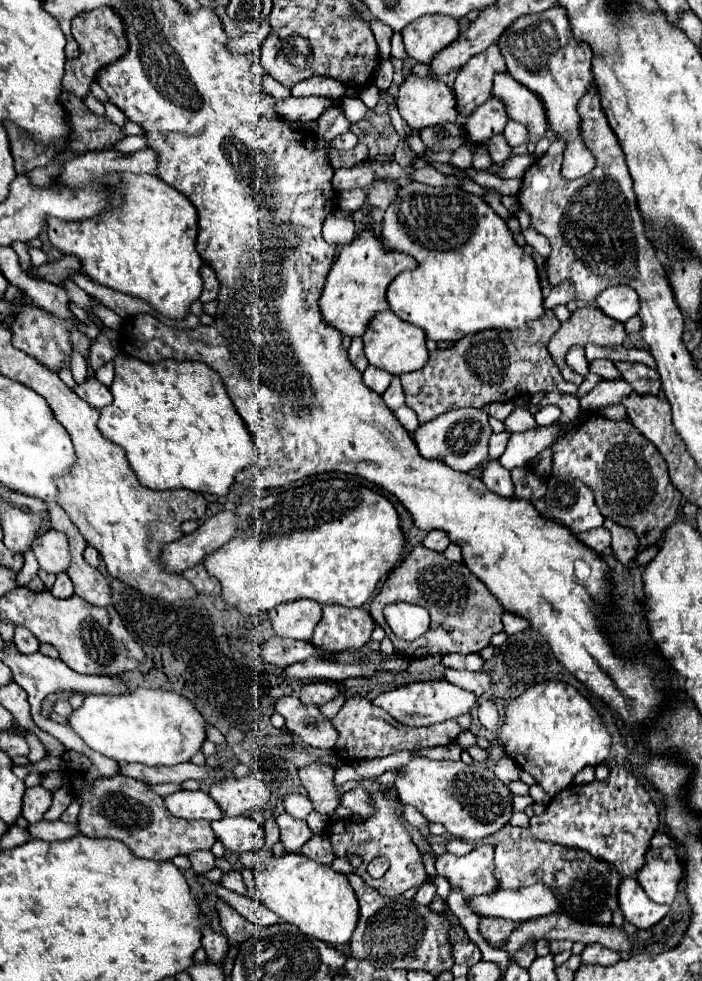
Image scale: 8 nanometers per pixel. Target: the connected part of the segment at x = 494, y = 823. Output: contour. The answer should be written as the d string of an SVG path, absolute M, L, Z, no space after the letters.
M414 756L396 776L396 792L404 804L410 804L422 812L428 822L442 824L452 836L478 842L512 818L512 794L504 782L496 778L490 766L464 764L452 760L430 760Z

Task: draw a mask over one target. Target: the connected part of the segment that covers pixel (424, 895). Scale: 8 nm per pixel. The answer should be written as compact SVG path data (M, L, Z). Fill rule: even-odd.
M426 880L426 882L416 890L414 900L416 900L418 904L430 904L434 896L436 896L436 884L434 884L432 880Z

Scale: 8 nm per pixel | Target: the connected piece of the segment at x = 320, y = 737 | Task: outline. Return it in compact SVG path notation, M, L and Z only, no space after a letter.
M284 696L276 702L276 712L280 712L286 718L286 728L292 734L300 736L312 748L334 748L338 732L332 726L332 722L326 716L322 716L316 704L302 704L294 696Z

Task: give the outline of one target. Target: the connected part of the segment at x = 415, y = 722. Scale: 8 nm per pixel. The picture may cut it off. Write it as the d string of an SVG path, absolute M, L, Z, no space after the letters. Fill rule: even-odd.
M436 678L436 680L416 680L406 686L384 690L374 698L374 704L384 708L394 720L406 726L430 726L430 724L446 722L446 720L458 718L460 714L470 712L476 706L476 696L458 686L452 686L444 678Z

